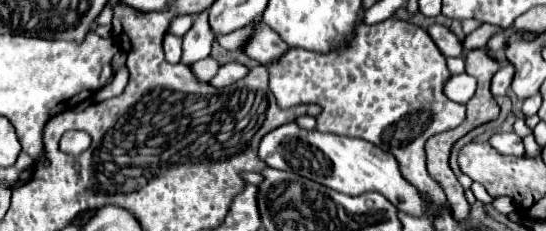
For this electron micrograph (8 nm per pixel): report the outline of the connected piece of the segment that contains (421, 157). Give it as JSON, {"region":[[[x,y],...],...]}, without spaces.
{"region":[[[387,18],[373,26],[361,22],[361,26],[355,28],[355,38],[351,40],[355,46],[351,46],[351,50],[343,50],[343,54],[315,54],[311,50],[289,48],[279,62],[267,66],[271,70],[269,88],[277,98],[277,106],[287,110],[297,104],[319,104],[323,112],[317,116],[317,130],[361,138],[383,148],[385,152],[391,152],[397,158],[399,168],[403,168],[405,178],[425,192],[435,206],[439,206],[445,202],[445,192],[441,184],[427,172],[425,142],[431,136],[451,130],[465,120],[465,104],[449,100],[443,92],[445,82],[451,78],[445,56],[439,52],[429,32],[409,20]]]}

